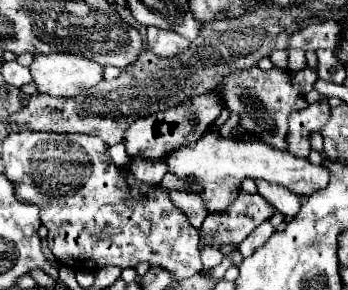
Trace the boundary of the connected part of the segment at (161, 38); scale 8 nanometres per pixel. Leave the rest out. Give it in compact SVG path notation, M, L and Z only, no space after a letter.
M148 28L144 50L150 50L160 58L172 58L188 48L190 48L190 42L178 36L176 32L162 32L160 28Z

